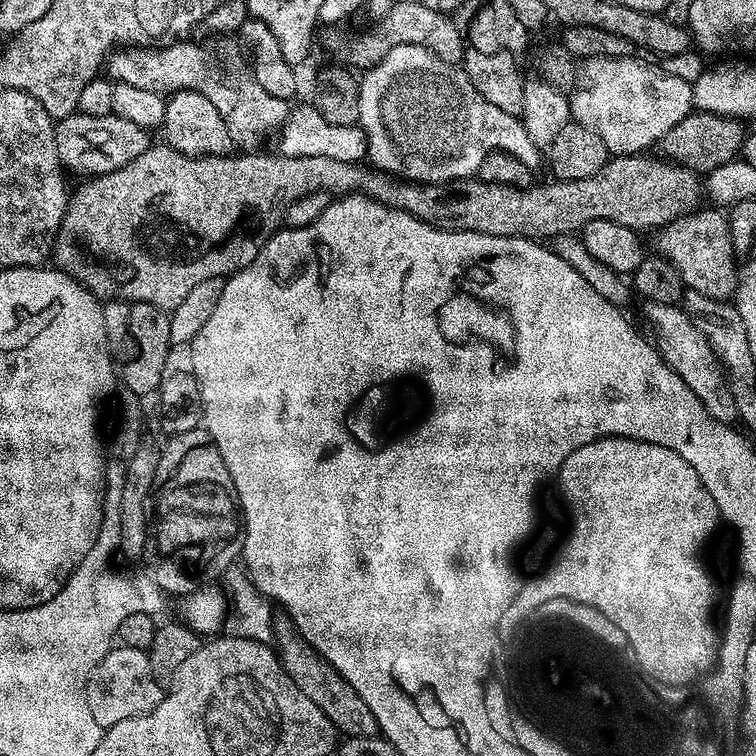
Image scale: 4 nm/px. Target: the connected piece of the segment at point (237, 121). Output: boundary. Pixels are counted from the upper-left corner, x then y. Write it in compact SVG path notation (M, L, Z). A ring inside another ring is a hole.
M180 38L163 46L120 46L108 53L106 72L113 81L154 90L161 94L189 90L210 98L210 102L218 106L218 114L222 114L222 122L226 122L233 141L237 145L244 144L247 140L256 140L259 136L266 135L271 128L272 131L279 129L288 116L290 104L289 101L270 94L270 90L266 90L266 86L262 86L262 82L256 80L256 73L249 57L248 60L244 57L245 49L232 40L235 39L212 38L207 42L197 42L191 38Z

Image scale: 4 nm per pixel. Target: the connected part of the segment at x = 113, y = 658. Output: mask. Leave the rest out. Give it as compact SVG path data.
M113 646L88 679L90 712L94 714L94 722L103 729L126 722L126 718L145 716L162 702L164 693L161 681L152 672L152 657L142 648Z

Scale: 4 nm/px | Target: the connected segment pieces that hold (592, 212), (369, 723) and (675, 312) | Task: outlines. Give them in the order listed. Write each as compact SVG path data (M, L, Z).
M160 142L148 148L146 154L138 154L138 158L134 158L134 162L126 162L126 166L122 166L118 170L87 179L84 192L73 191L71 193L68 202L68 212L64 216L63 226L57 237L56 251L54 253L55 267L59 271L73 276L75 280L79 280L94 295L100 297L101 301L107 302L121 298L129 302L150 304L165 310L173 310L198 283L205 282L206 279L227 278L232 273L241 272L243 268L249 268L251 264L255 264L257 258L260 256L260 252L264 248L264 243L284 224L284 215L286 214L286 210L290 210L290 202L294 202L311 192L325 191L333 194L359 194L361 196L369 196L372 200L377 200L386 206L397 208L403 212L409 212L412 216L419 218L419 220L424 220L427 224L432 224L436 228L442 228L449 232L481 232L482 234L494 234L495 236L521 236L527 240L535 240L537 242L548 242L548 239L551 241L553 238L579 233L586 226L586 222L594 222L598 218L606 218L610 222L618 222L622 226L630 226L635 232L647 234L651 228L653 230L665 228L670 222L674 222L683 216L688 216L691 212L697 211L701 207L701 177L691 170L691 168L687 168L686 165L677 162L675 159L664 158L668 160L659 160L658 157L652 156L653 154L612 156L602 166L602 170L598 170L598 174L590 174L590 178L556 180L555 182L551 182L552 184L546 185L545 188L539 188L539 186L514 188L512 186L502 186L501 184L488 184L485 180L479 178L458 180L447 185L447 187L437 186L435 184L416 185L390 176L371 166L365 166L360 162L351 164L350 162L334 162L334 158L281 156L279 154L273 154L273 156L236 155L187 156L178 150L168 147L167 143Z
M281 618L281 620L275 621L274 644L278 649L280 663L288 671L290 678L300 687L302 694L306 694L306 698L310 698L314 702L314 706L318 706L318 710L322 710L322 714L326 714L326 718L330 718L337 733L343 734L345 737L377 735L376 719L374 714L370 714L370 706L366 706L366 702L362 702L362 698L356 693L354 686L350 686L350 682L346 682L346 678L342 678L342 674L338 674L338 670L334 670L332 664L323 660L300 637L296 625L291 620Z
M649 303L647 307L644 320L652 327L651 335L660 357L676 371L682 382L686 382L686 386L690 386L690 390L694 390L694 394L698 394L702 406L706 406L706 410L715 420L723 424L732 424L736 408L729 375L707 336L700 329L699 323L689 316L683 307L674 304Z

